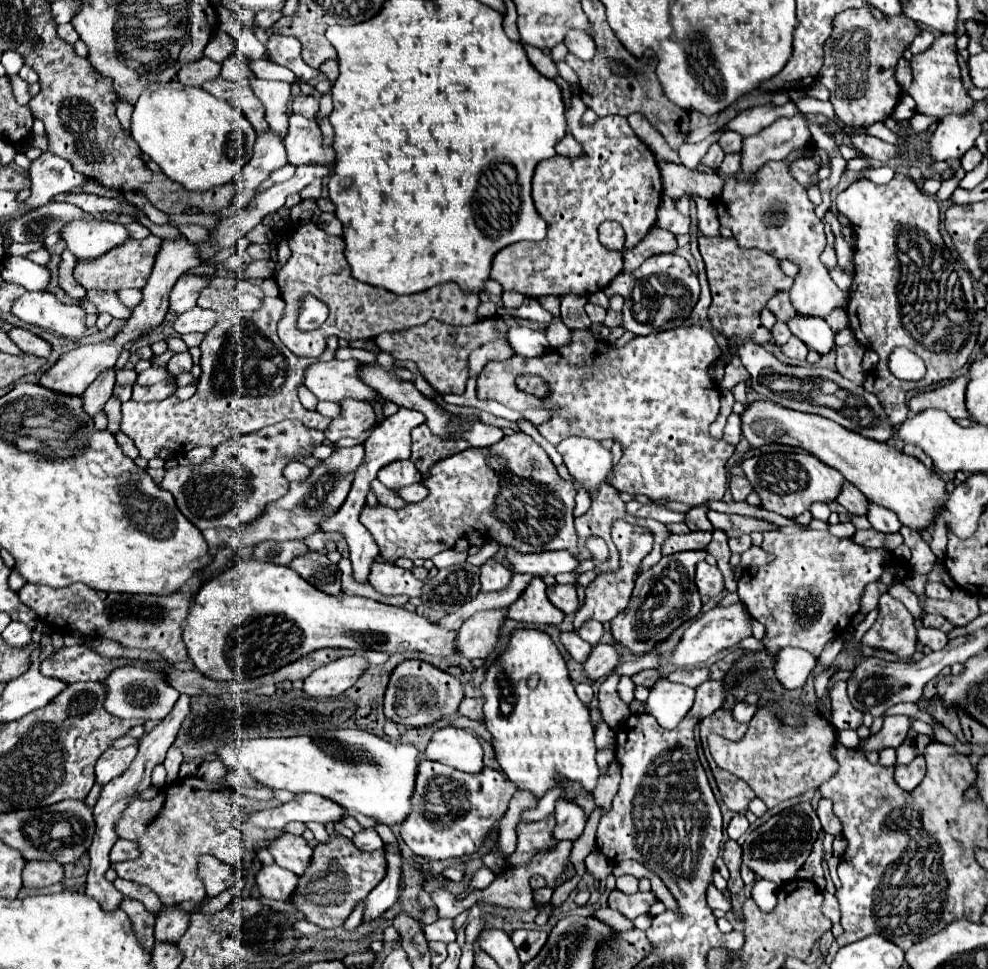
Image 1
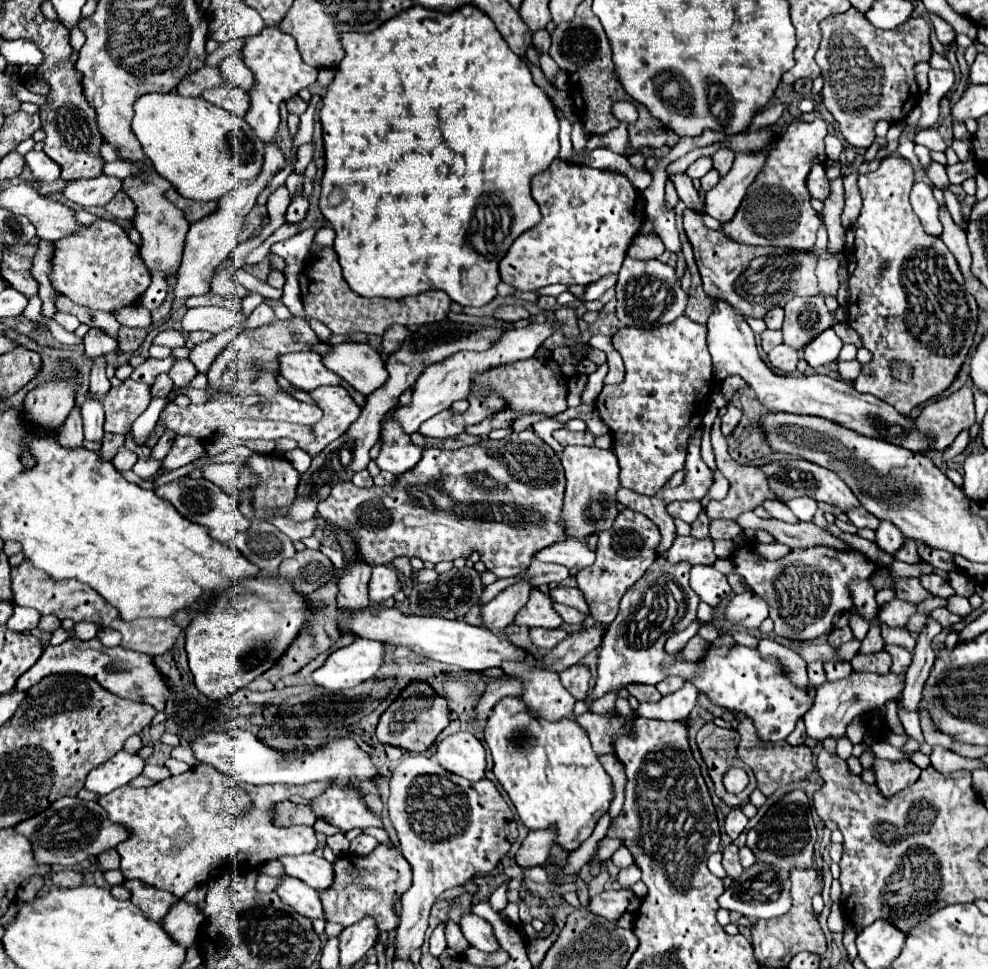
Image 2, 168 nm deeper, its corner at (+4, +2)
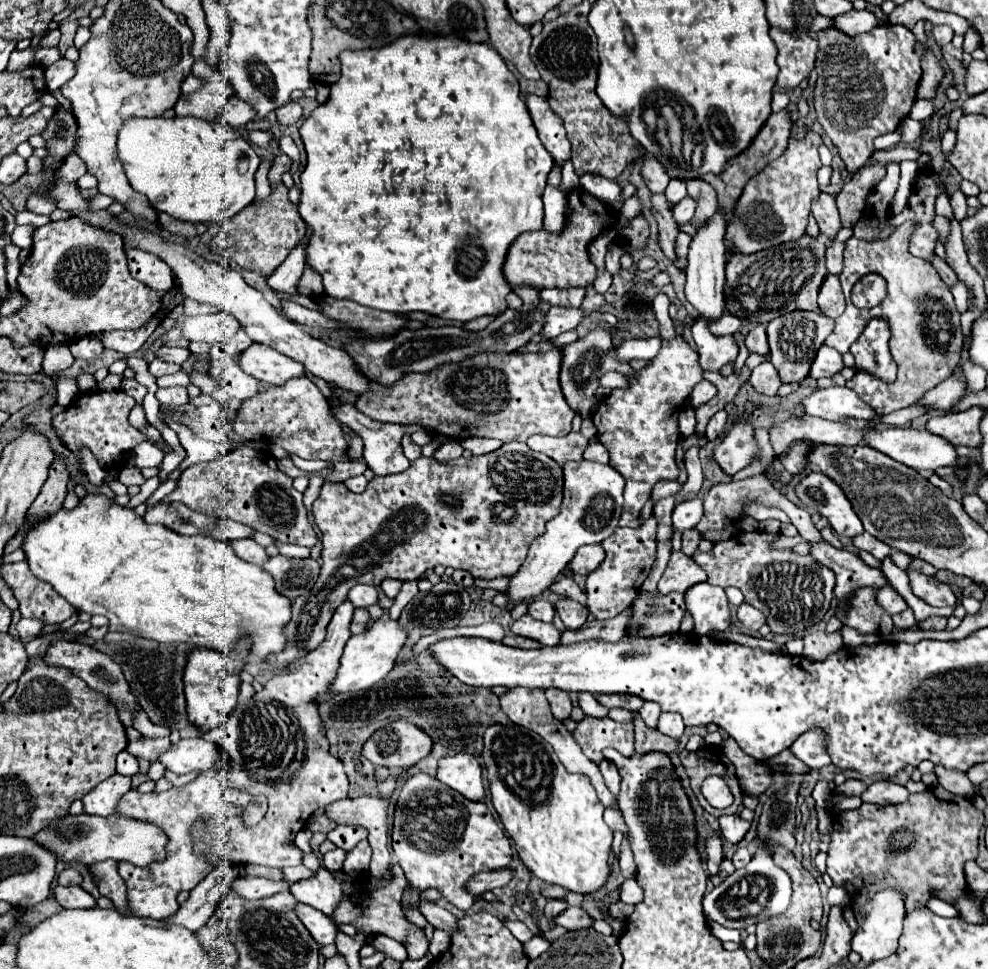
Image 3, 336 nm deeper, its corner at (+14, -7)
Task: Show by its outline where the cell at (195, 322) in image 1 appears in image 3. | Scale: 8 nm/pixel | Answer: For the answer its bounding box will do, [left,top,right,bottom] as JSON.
[183,312,239,346]

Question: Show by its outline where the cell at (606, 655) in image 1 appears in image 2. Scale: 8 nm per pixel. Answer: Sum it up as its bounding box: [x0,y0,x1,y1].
[561,665,591,699]

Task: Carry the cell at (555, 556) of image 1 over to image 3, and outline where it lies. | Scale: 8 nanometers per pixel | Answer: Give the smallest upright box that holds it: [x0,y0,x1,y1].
[569,544,605,574]

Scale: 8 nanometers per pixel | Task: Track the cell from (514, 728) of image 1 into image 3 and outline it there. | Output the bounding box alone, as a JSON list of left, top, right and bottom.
[483,724,613,894]

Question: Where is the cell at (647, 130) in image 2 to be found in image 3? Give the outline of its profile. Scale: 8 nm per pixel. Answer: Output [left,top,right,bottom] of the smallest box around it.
[531,2,643,180]

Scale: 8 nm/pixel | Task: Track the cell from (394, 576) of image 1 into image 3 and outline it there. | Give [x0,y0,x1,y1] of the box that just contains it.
[347,584,377,608]

